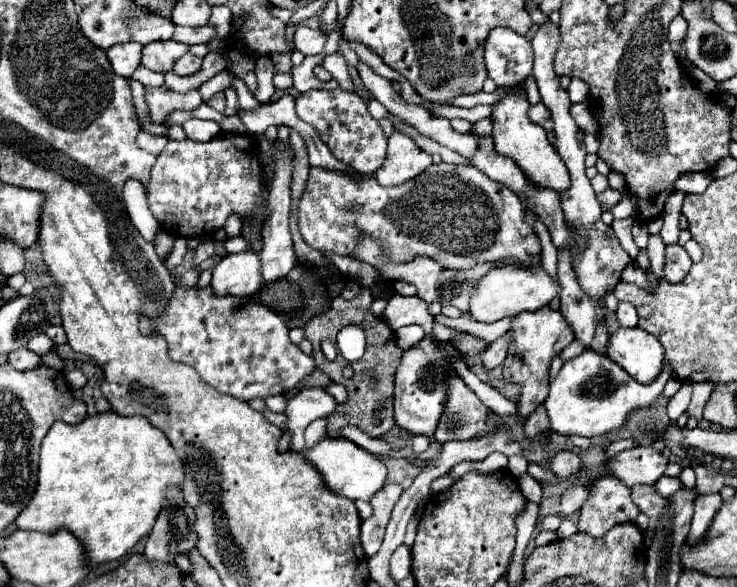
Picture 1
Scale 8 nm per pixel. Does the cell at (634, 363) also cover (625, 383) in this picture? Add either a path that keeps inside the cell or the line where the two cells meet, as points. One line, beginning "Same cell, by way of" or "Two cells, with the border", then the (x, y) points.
Two cells, with the border (607, 357), (610, 357), (614, 362), (622, 366), (624, 370), (627, 370), (632, 375), (632, 378), (647, 385), (655, 382), (665, 367)

